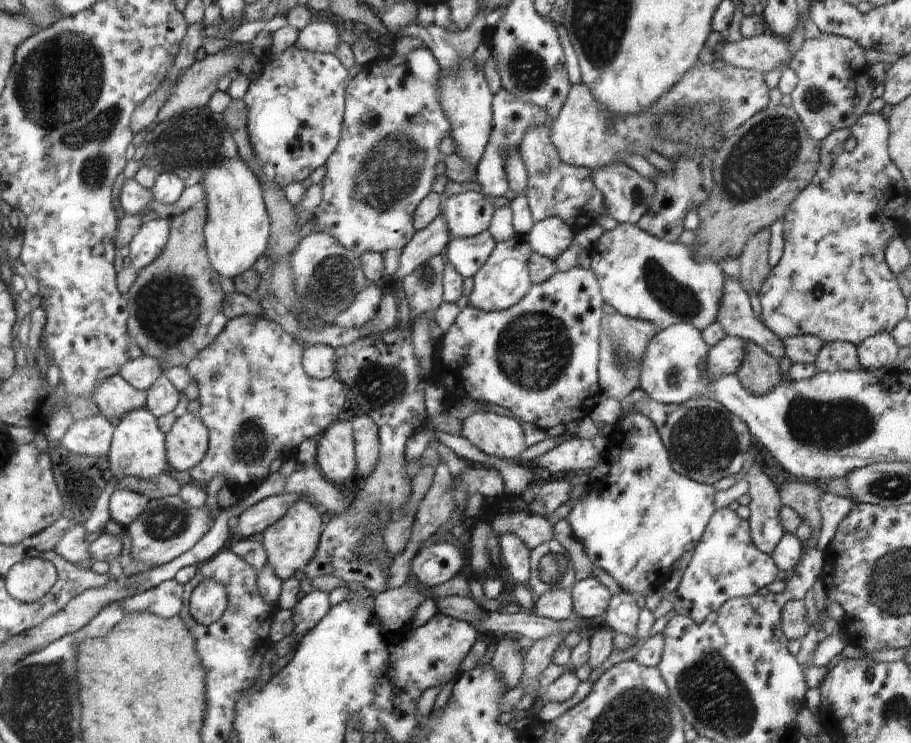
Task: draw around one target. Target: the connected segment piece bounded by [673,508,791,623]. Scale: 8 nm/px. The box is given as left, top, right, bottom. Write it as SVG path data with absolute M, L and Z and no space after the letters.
M720 508L713 514L706 533L693 553L676 590L673 609L677 615L688 616L700 623L732 598L757 595L761 588L770 583L788 581L791 574L790 571L782 571L771 555L757 548L750 522L730 508Z

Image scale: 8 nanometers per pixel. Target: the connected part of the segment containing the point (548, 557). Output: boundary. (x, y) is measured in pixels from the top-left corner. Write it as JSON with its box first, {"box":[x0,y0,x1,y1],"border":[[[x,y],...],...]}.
{"box":[527,539,575,598],"border":[[[556,539],[543,543],[530,552],[530,580],[527,582],[535,598],[554,588],[571,588],[575,569],[569,553]]]}

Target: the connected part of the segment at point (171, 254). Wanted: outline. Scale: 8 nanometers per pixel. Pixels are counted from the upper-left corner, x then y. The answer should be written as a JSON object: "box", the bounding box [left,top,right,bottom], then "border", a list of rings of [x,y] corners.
{"box":[128,202,225,371],"border":[[[198,202],[182,214],[168,219],[169,241],[157,261],[137,272],[137,278],[128,294],[132,317],[128,324],[130,337],[142,353],[161,364],[162,371],[172,366],[188,367],[206,342],[206,332],[214,314],[224,308],[225,293],[221,291],[219,276],[209,262],[205,244],[205,226],[208,206]]]}

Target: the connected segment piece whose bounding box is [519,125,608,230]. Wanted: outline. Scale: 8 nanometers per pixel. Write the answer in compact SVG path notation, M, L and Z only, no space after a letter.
M549 125L532 126L532 128L528 128L526 134L522 136L522 141L519 145L519 154L521 155L522 162L524 162L524 167L526 168L528 207L534 223L542 221L544 218L556 217L560 218L562 222L574 226L574 229L587 230L593 229L602 216L608 216L602 192L594 186L592 171L566 164L566 162L563 162L560 159L560 156L550 139Z

